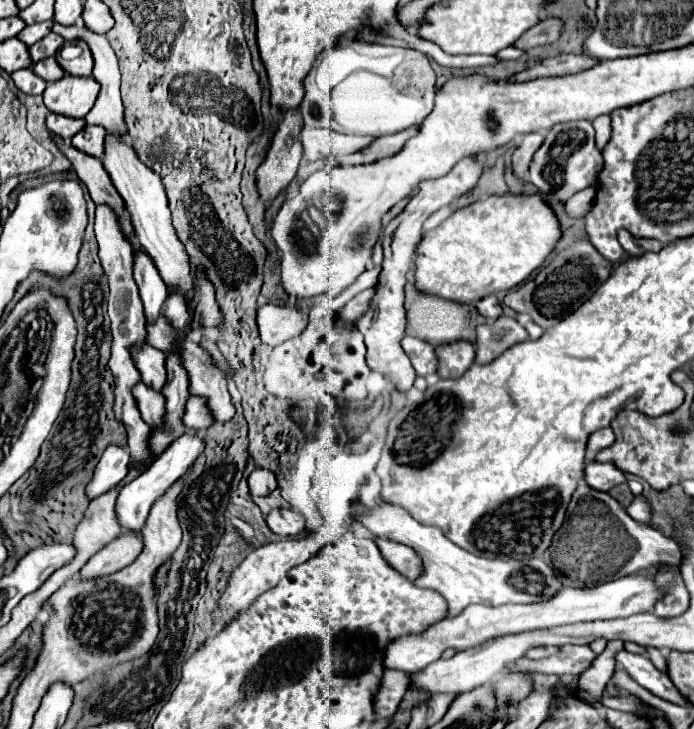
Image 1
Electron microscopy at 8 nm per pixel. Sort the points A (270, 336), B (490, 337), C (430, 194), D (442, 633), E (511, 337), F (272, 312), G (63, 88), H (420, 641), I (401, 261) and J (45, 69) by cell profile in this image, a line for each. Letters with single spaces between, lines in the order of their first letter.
A F
B E
C I
D H
G
J

